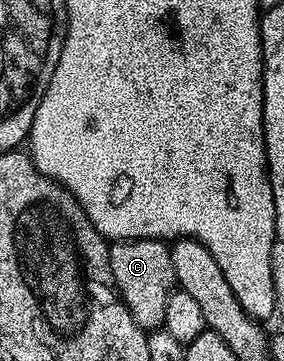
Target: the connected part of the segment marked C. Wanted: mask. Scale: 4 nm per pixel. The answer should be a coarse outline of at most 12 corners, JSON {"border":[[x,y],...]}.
{"border":[[169,245],[109,247],[113,285],[134,322],[161,327],[178,288]]}

